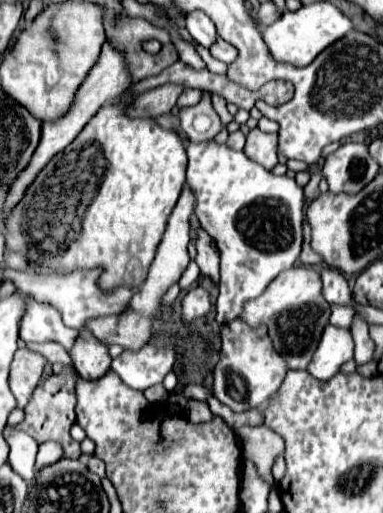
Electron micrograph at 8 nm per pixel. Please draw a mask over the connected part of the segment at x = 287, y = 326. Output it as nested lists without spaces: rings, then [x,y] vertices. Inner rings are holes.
[[[293,267],[275,277],[259,297],[249,299],[243,305],[239,319],[251,329],[265,325],[269,339],[273,341],[277,353],[281,353],[281,357],[285,359],[287,369],[305,369],[319,345],[325,323],[329,323],[329,315],[331,307],[321,297],[319,273],[309,267]]]

